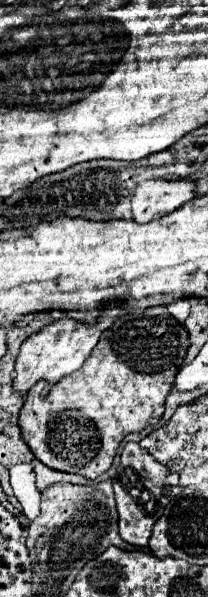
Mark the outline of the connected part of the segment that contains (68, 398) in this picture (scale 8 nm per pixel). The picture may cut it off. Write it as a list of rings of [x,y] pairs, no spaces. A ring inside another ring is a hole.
[[[152,306],[152,308],[136,310],[136,312],[132,312],[132,314],[126,312],[126,314],[118,316],[118,318],[114,320],[114,324],[104,332],[104,336],[100,336],[100,342],[96,344],[96,348],[92,350],[92,354],[88,356],[88,360],[82,364],[80,370],[64,376],[62,380],[58,380],[56,384],[52,384],[48,390],[46,390],[46,380],[38,380],[38,382],[34,384],[34,388],[28,390],[28,394],[26,394],[26,398],[24,398],[24,406],[22,406],[22,410],[20,410],[20,420],[18,420],[26,444],[32,448],[34,456],[36,456],[40,462],[44,462],[46,466],[50,466],[50,468],[54,468],[54,470],[78,472],[78,474],[82,474],[82,476],[86,476],[86,478],[98,478],[102,472],[106,472],[106,470],[112,466],[114,456],[116,456],[116,452],[118,452],[118,446],[120,446],[120,442],[124,440],[126,434],[130,434],[130,432],[140,432],[140,430],[144,430],[146,426],[158,424],[160,416],[164,414],[166,394],[170,392],[170,388],[172,388],[172,384],[174,384],[174,376],[176,376],[176,372],[180,370],[180,366],[182,366],[182,362],[184,362],[184,358],[186,358],[186,350],[188,350],[188,330],[166,310],[166,306]]]

